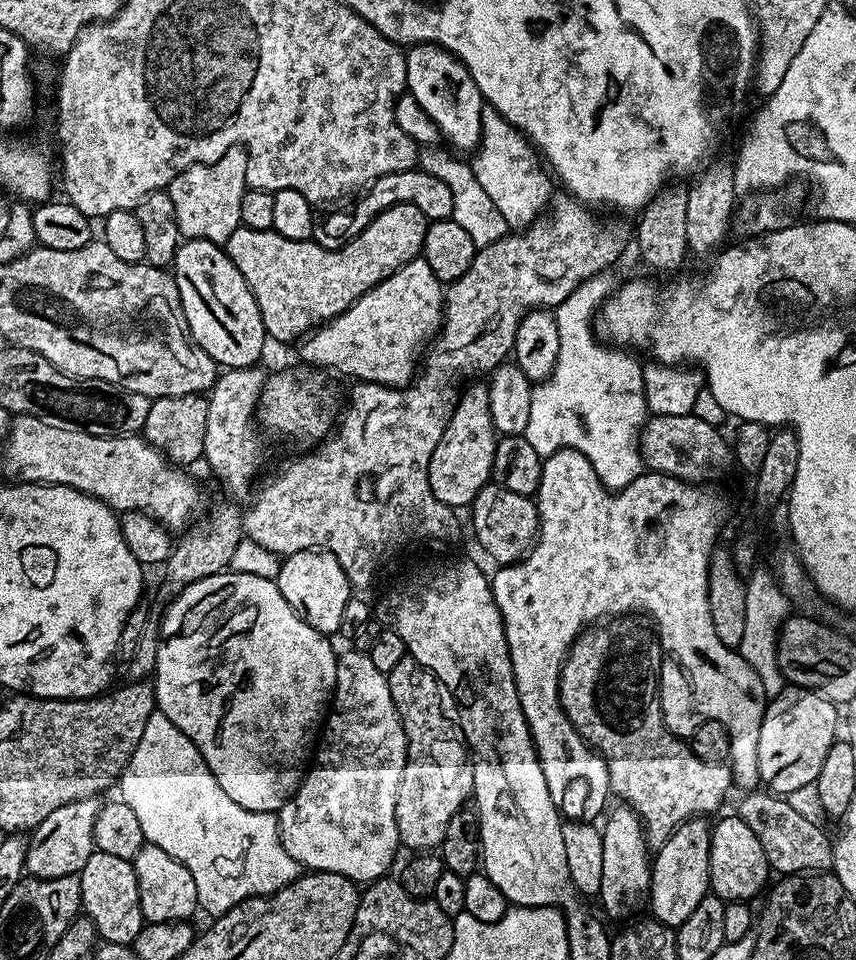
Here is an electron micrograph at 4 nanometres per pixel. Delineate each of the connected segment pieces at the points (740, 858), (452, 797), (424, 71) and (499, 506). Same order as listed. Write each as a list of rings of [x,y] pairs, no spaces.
[[[738,814],[732,816],[721,815],[717,824],[711,825],[712,841],[710,842],[710,870],[708,871],[708,882],[711,891],[721,896],[726,902],[748,902],[751,896],[756,896],[769,883],[770,869],[766,850],[762,850],[762,842],[742,822]]]
[[[405,654],[402,662],[387,673],[388,685],[394,706],[400,715],[404,733],[408,739],[408,765],[402,770],[402,782],[398,782],[398,806],[396,821],[401,845],[412,850],[436,850],[444,841],[446,826],[450,826],[450,818],[469,803],[472,796],[472,766],[470,753],[458,731],[457,725],[444,713],[440,705],[442,689],[439,680],[429,668],[423,668],[415,658]]]
[[[436,44],[411,45],[406,52],[406,82],[407,95],[413,96],[418,106],[422,106],[426,114],[430,114],[441,137],[445,141],[449,140],[447,143],[457,153],[471,153],[479,145],[486,101],[470,70],[466,70],[466,66],[456,55]]]
[[[489,482],[473,498],[471,512],[472,532],[481,550],[493,560],[493,565],[507,566],[528,555],[540,527],[540,516],[536,513],[533,497],[514,494],[514,490],[506,490],[498,483]]]

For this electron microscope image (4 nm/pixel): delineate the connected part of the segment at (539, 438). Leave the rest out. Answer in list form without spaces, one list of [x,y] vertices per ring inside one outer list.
[[[601,274],[592,276],[586,282],[582,282],[570,294],[570,298],[566,298],[566,302],[562,302],[554,310],[556,325],[558,326],[558,362],[554,366],[552,375],[547,380],[537,383],[532,390],[532,401],[530,402],[530,422],[526,422],[526,430],[523,436],[530,442],[530,446],[534,446],[534,450],[538,450],[541,458],[553,456],[555,452],[559,452],[562,448],[572,448],[578,454],[582,454],[590,462],[590,466],[594,466],[594,474],[598,474],[600,483],[609,490],[619,490],[625,488],[630,482],[634,482],[642,475],[642,463],[640,456],[640,432],[650,413],[647,408],[646,398],[643,392],[643,370],[641,361],[636,361],[635,355],[629,354],[627,351],[621,350],[616,346],[609,346],[607,343],[601,342],[594,331],[594,320],[599,307],[608,299],[613,291],[614,284],[608,281],[607,275]]]

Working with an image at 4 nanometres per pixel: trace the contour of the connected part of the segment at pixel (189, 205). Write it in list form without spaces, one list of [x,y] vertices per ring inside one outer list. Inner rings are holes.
[[[229,150],[216,164],[193,164],[175,180],[168,183],[166,191],[174,202],[178,230],[184,240],[219,241],[220,215],[228,215],[229,225],[240,224],[242,198],[246,191],[246,156],[243,151]]]

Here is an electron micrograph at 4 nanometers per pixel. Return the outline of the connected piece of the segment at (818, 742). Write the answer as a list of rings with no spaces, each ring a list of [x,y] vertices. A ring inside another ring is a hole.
[[[787,685],[766,705],[763,714],[762,727],[758,734],[758,770],[761,783],[773,795],[792,796],[806,787],[815,785],[818,774],[837,738],[839,707],[828,699],[809,688],[796,685]]]

